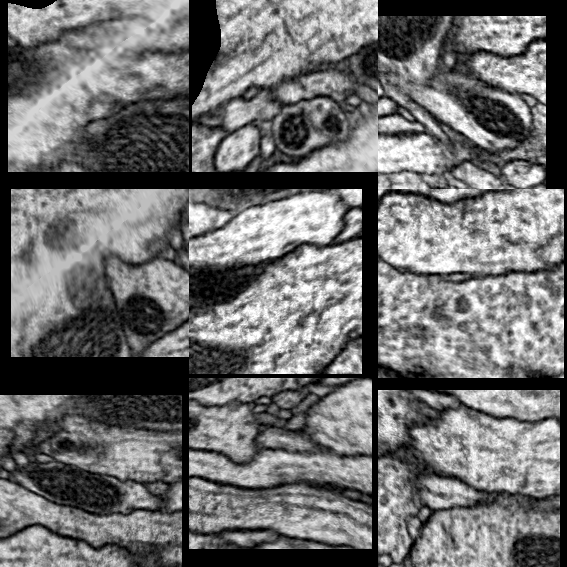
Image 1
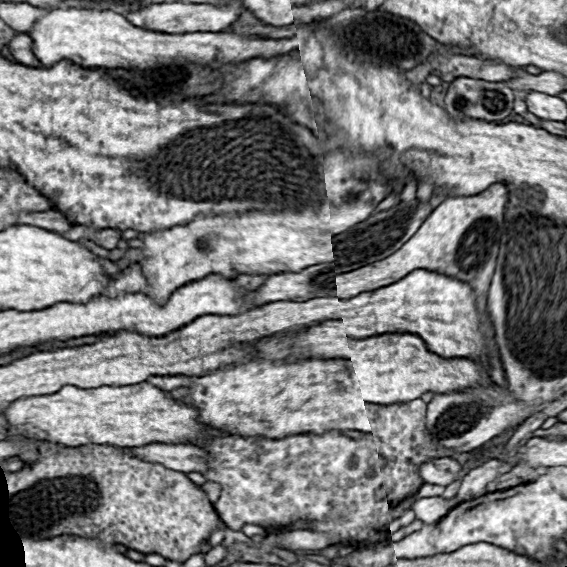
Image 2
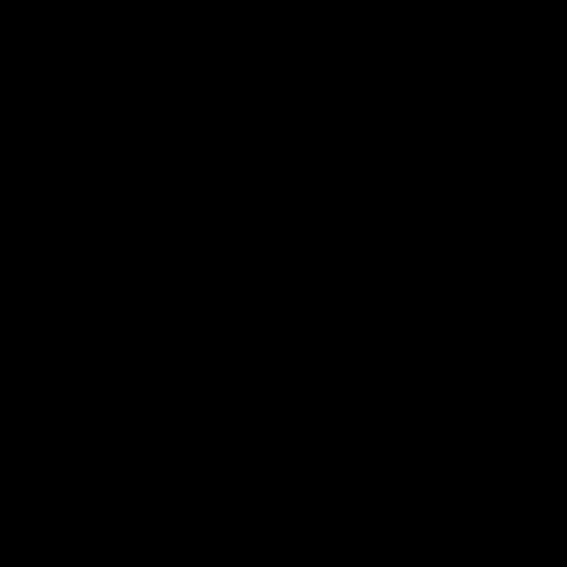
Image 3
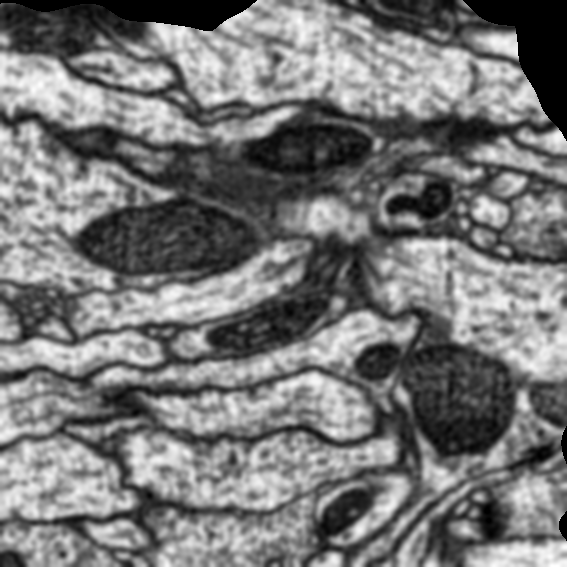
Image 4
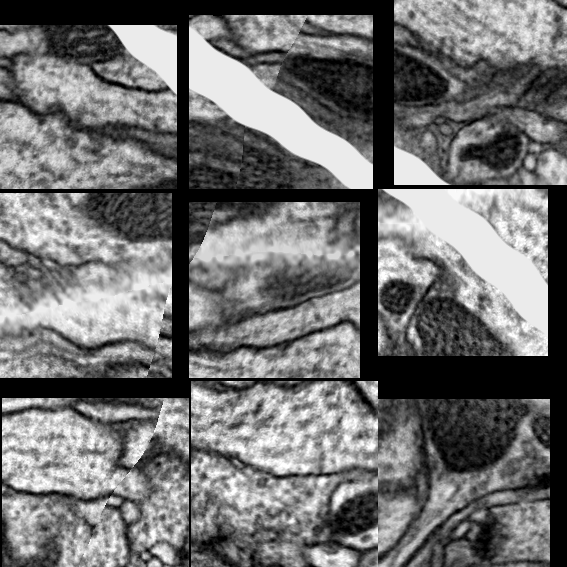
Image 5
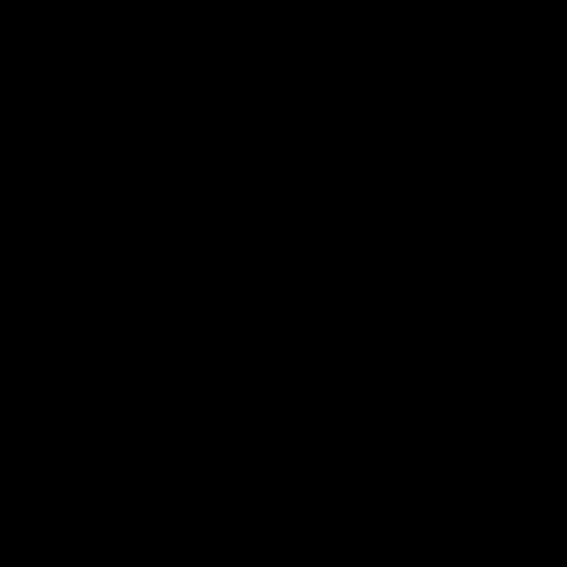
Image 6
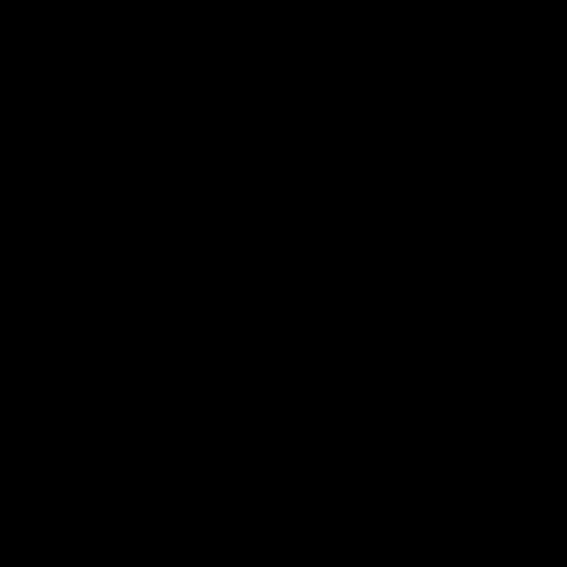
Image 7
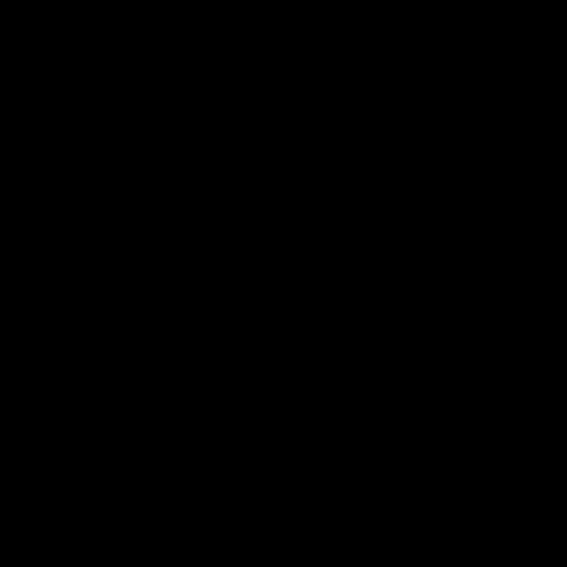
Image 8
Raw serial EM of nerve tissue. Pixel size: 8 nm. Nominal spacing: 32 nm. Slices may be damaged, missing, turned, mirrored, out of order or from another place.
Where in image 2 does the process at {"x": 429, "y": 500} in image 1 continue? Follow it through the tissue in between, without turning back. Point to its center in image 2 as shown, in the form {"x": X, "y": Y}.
{"x": 182, "y": 458}

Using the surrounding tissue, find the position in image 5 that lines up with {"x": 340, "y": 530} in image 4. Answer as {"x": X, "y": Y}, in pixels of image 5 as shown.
{"x": 361, "y": 529}

